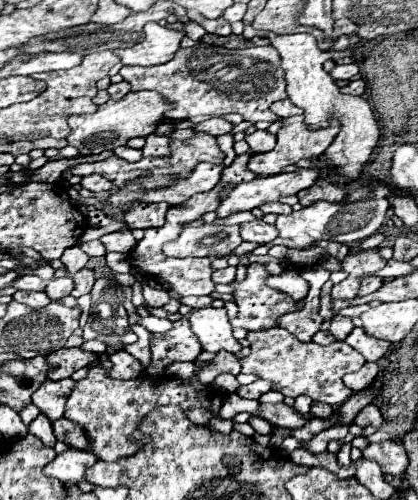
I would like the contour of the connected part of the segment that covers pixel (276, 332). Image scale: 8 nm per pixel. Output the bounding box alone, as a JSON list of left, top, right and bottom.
[240,328,366,406]

